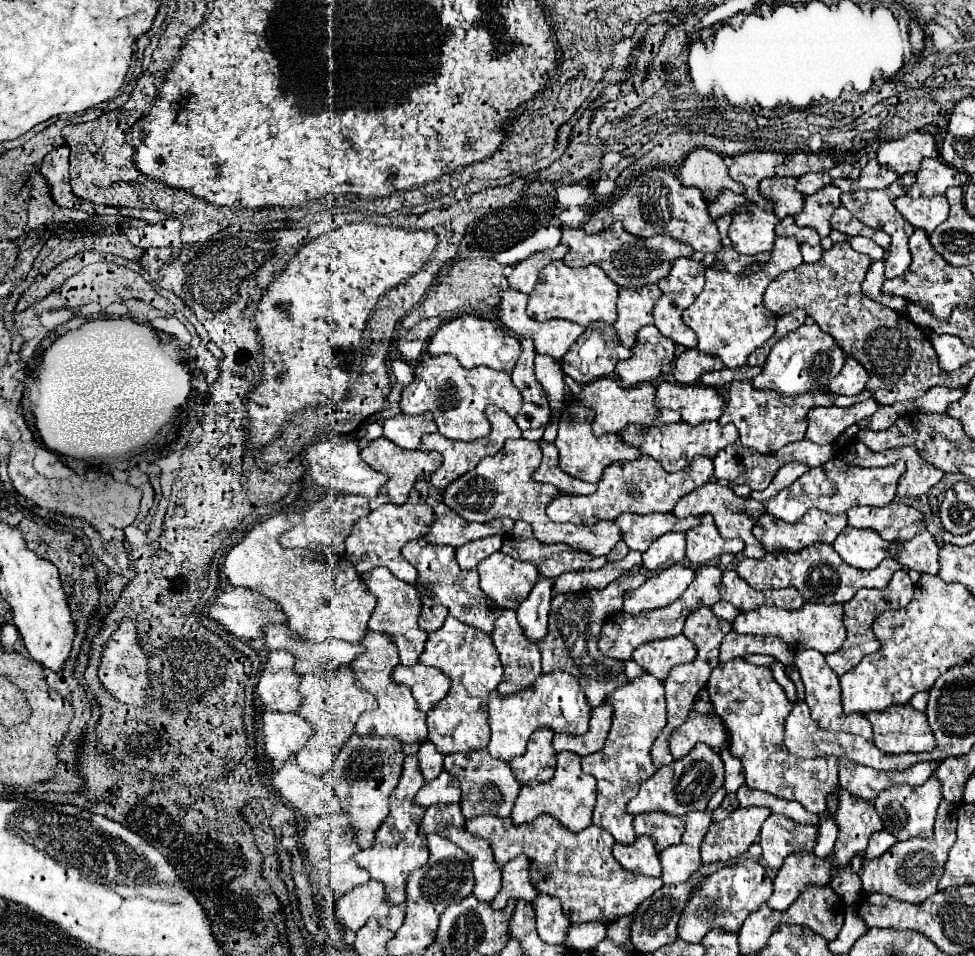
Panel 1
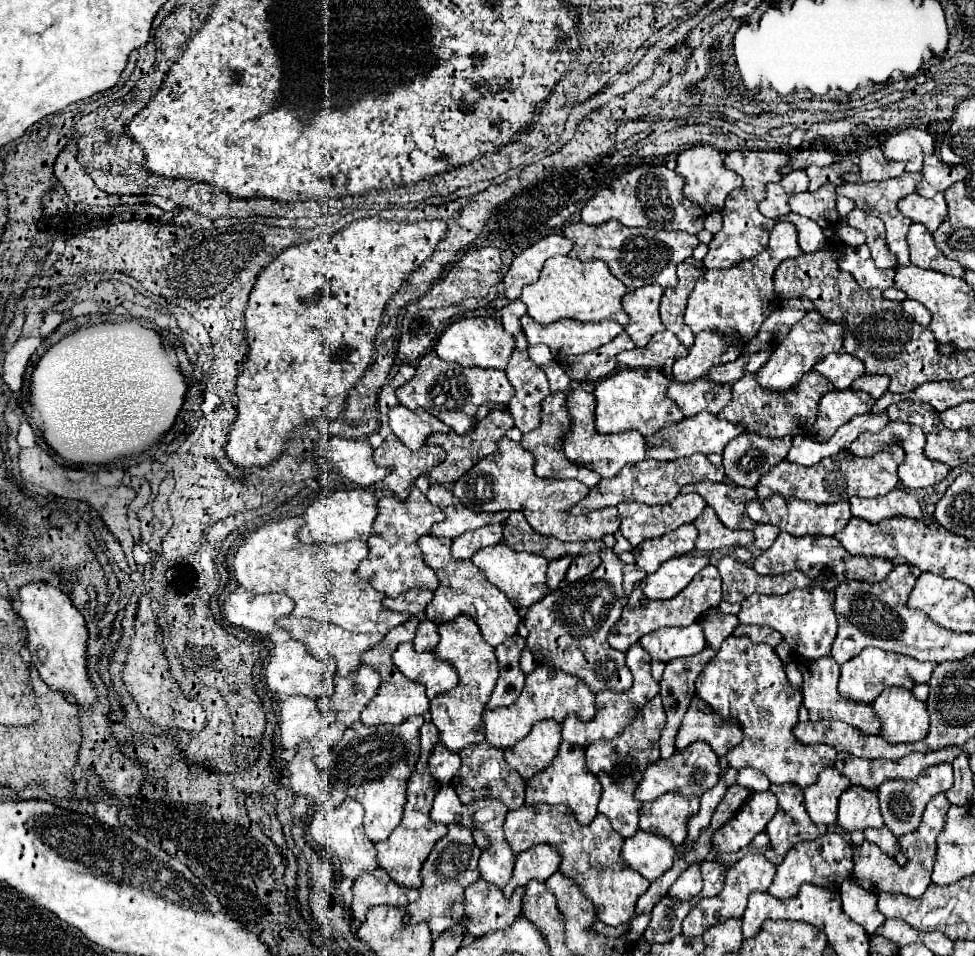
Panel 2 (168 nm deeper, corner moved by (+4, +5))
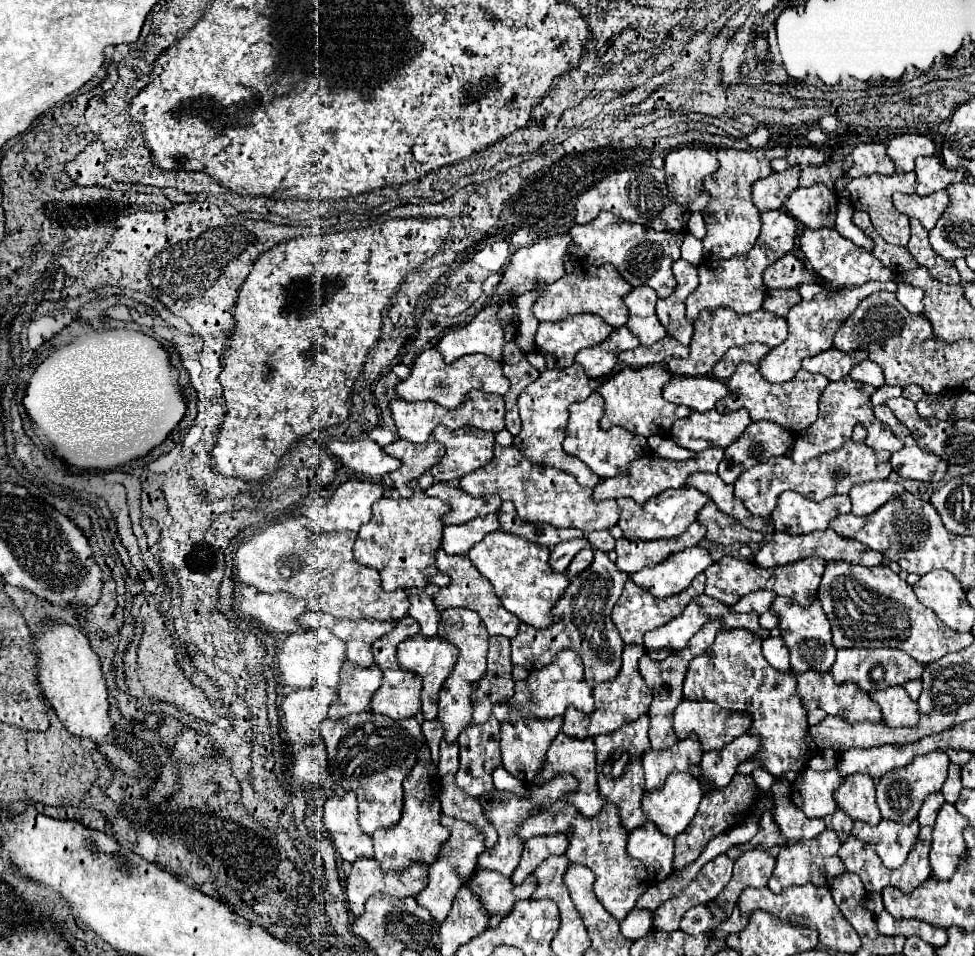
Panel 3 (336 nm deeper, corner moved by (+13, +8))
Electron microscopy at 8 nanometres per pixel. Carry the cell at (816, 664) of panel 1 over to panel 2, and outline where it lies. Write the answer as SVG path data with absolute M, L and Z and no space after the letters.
M826 656L820 660L804 660L798 658L798 670L802 672L804 678L804 686L802 686L802 694L804 694L804 706L810 714L810 720L844 720L846 724L852 724L854 728L858 728L864 734L878 734L880 732L880 724L878 718L872 712L870 704L856 704L852 700L846 700L838 694L838 664Z

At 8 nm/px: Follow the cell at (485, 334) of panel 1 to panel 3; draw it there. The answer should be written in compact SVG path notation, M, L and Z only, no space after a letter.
M499 303L485 307L477 317L455 331L449 331L437 345L443 353L445 363L453 363L455 359L469 353L483 353L495 361L503 359L505 345L505 329L497 319Z

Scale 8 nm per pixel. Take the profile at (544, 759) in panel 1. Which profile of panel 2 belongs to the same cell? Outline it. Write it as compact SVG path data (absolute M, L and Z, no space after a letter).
M540 720L532 726L532 732L504 752L506 762L524 780L530 780L536 772L544 770L556 758L560 746L560 724L552 720Z

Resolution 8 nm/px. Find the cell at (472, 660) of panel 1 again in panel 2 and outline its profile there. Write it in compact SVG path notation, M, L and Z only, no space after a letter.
M456 616L453 620L440 624L438 634L440 634L440 642L432 652L440 660L452 664L460 680L456 688L430 700L430 714L432 714L432 724L440 732L440 742L450 752L460 752L468 744L478 744L484 740L484 724L480 716L498 680L498 660L494 648L482 638L476 622L468 616Z

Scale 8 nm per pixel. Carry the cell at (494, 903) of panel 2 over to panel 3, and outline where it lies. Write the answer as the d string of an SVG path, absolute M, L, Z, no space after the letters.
M477 871L471 879L473 893L481 899L491 915L491 927L497 925L519 899L531 899L535 891L535 875L529 875L521 885L513 885L509 877L495 871Z

